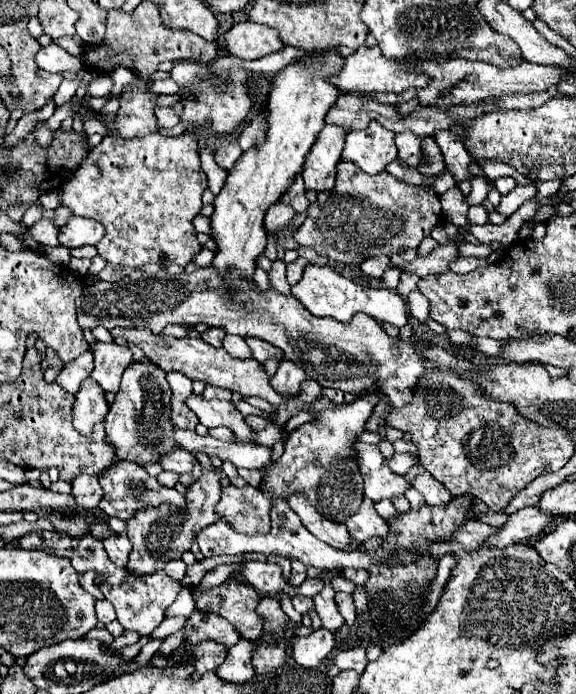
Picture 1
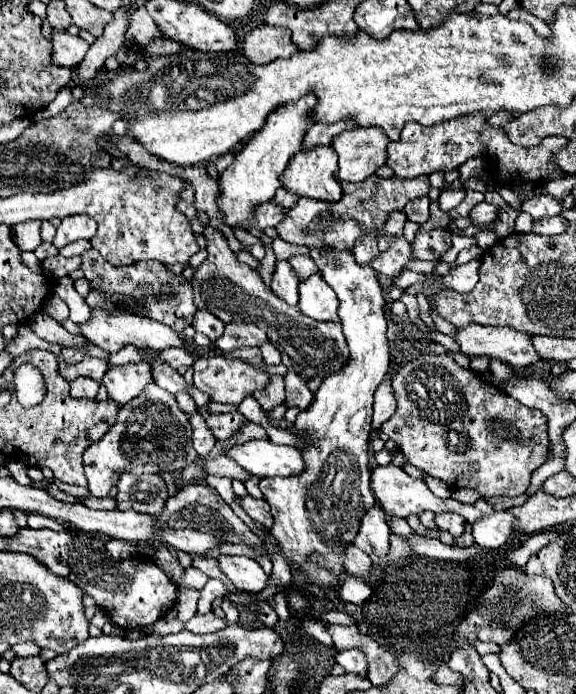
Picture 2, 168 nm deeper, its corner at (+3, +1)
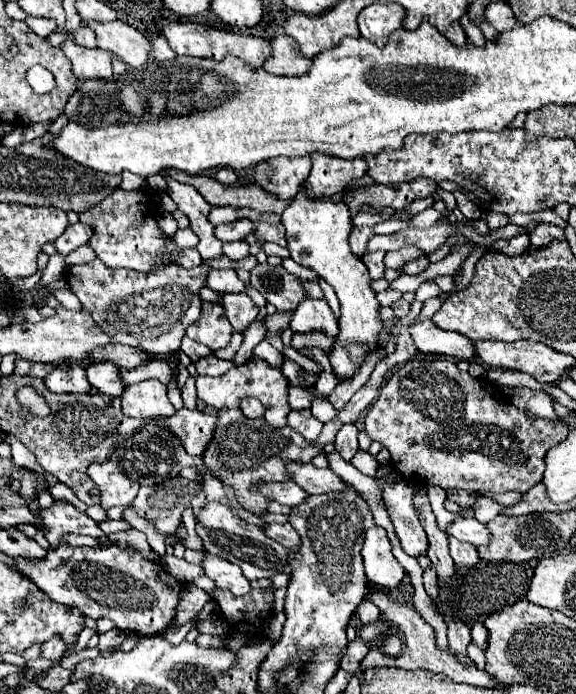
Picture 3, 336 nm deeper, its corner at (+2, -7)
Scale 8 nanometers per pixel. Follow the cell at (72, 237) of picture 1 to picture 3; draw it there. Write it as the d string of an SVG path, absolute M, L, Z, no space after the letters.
M85 223L69 225L65 229L65 233L55 239L55 249L61 255L69 255L73 249L89 243L89 237L91 235L93 235L93 229L89 229L89 225L85 225Z

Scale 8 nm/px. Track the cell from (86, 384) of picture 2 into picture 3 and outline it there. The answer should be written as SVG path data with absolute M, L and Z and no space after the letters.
M65 361L45 377L45 385L53 393L89 393L91 385L81 363Z

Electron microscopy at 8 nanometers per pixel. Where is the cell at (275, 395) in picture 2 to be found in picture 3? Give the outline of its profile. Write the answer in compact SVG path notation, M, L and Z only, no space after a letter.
M243 399L243 401L241 401L241 405L239 405L239 409L241 409L241 411L243 411L243 415L245 415L245 417L249 417L249 419L263 417L263 413L265 413L265 407L263 407L257 399Z

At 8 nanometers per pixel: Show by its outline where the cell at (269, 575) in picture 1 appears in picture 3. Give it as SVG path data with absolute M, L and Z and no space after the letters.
M207 553L203 559L203 571L209 579L213 579L217 583L217 587L227 589L233 595L245 595L251 589L251 583L241 573L241 567L237 567L231 561L225 561L221 557Z

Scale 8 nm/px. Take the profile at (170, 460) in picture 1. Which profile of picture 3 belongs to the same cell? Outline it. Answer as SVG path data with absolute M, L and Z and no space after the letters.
M277 481L273 485L261 485L261 493L265 493L265 497L269 497L271 501L277 501L289 507L297 507L299 503L305 501L305 497L309 497L291 481L283 481L283 483Z

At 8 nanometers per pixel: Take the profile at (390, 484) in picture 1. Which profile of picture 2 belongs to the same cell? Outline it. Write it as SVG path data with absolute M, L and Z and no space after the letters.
M394 465L376 467L376 469L372 471L372 491L374 491L378 503L382 505L384 513L390 515L390 517L402 517L402 519L406 519L406 517L410 517L410 515L420 515L420 513L424 513L424 511L434 511L434 513L450 511L450 513L462 515L462 517L470 523L470 521L476 521L478 515L482 517L482 515L490 515L490 513L492 513L492 507L490 507L484 499L480 499L480 501L476 501L476 503L472 503L472 505L462 505L462 503L458 503L458 501L454 501L454 499L438 499L438 497L428 489L428 485L426 485L424 481L412 479L404 469L394 467Z

